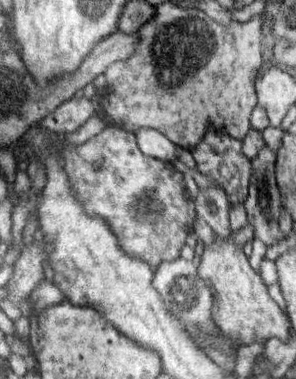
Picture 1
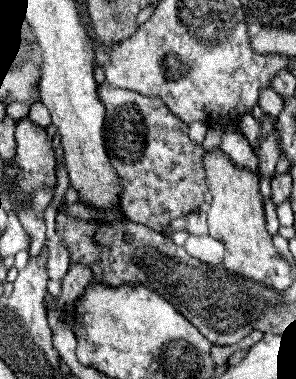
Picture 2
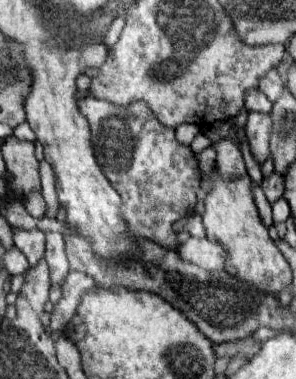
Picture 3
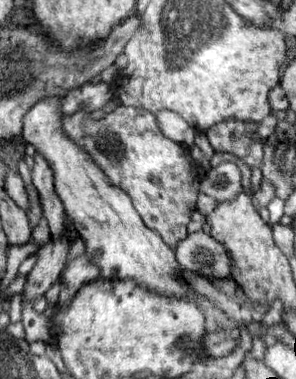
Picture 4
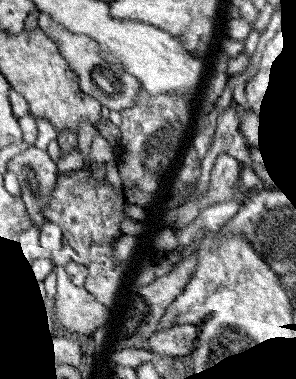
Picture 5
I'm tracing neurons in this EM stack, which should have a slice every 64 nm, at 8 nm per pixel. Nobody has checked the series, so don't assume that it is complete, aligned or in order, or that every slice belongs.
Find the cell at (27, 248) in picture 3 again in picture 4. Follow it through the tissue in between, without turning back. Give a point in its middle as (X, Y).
(41, 237)

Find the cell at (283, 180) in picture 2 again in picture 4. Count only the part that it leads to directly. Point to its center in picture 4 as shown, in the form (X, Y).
(262, 198)

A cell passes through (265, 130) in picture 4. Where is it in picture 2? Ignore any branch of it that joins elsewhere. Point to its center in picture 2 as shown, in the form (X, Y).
(269, 153)

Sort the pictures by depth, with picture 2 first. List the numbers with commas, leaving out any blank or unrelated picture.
2, 3, 4, 1, 5

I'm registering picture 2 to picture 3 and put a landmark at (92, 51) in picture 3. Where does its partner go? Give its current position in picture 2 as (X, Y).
(112, 40)

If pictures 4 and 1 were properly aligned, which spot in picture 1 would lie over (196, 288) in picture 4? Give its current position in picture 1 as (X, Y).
(168, 322)

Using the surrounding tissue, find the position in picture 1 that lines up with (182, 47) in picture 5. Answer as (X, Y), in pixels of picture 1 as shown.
(105, 312)

